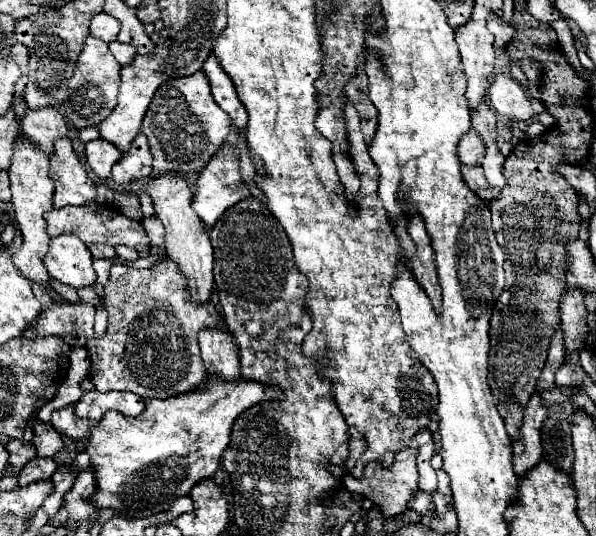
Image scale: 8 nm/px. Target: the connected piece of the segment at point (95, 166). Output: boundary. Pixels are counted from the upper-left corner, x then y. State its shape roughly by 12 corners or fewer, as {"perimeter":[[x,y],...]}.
{"perimeter":[[99,138],[85,146],[87,164],[99,180],[109,180],[121,158],[113,144]]}

